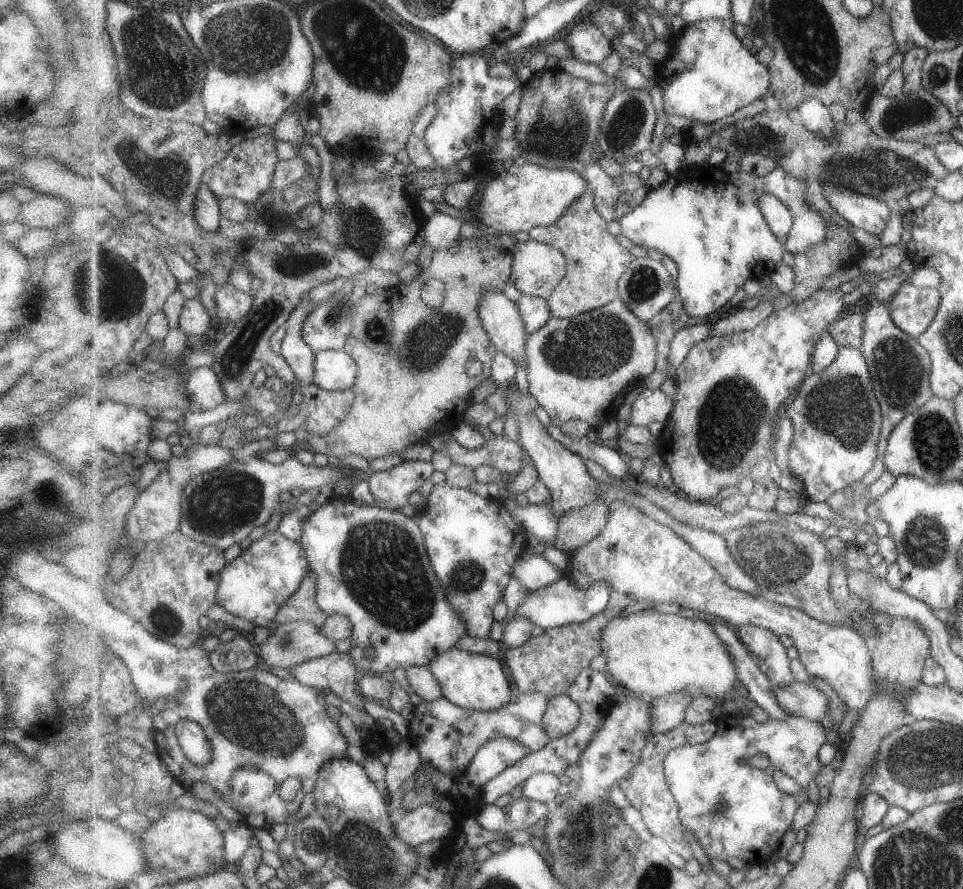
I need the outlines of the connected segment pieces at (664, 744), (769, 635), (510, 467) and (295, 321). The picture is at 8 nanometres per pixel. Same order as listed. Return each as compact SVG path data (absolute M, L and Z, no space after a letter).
M683 721L679 726L667 732L657 733L650 738L650 742L643 749L642 759L635 765L635 768L617 783L617 786L625 791L630 805L643 812L646 828L651 830L655 836L663 838L667 844L671 844L672 852L681 854L685 860L695 858L694 848L687 840L680 817L679 803L675 800L671 785L666 779L665 760L673 749L683 745L703 744L716 734L717 722L714 721L706 722L704 725L694 725Z
M742 625L738 627L738 635L754 656L768 665L767 676L773 686L789 686L795 681L787 648L781 644L776 632L755 625Z
M502 434L492 435L481 448L475 450L461 446L453 437L445 442L446 448L441 450L450 455L453 464L459 463L474 469L481 465L495 465L507 474L508 481L523 467L521 453L525 450L518 442Z
M301 304L294 310L294 314L285 324L288 333L282 342L280 352L296 376L298 390L314 384L314 362L317 353L303 340L301 331L308 314Z

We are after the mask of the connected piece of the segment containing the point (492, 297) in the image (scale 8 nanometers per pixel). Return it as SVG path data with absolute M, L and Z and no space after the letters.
M489 291L479 312L493 344L528 374L526 348L531 334L526 329L516 300L505 296L505 293Z

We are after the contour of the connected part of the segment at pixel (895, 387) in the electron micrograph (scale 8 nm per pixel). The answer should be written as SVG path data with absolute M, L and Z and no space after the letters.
M886 303L872 306L866 312L866 329L860 346L870 365L870 375L882 408L882 435L878 456L884 456L891 433L913 412L918 411L934 392L930 383L930 352L910 334L903 332L890 318Z

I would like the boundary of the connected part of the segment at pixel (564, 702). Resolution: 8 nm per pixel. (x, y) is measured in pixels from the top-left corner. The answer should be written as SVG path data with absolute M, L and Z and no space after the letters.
M569 695L550 698L543 715L543 728L553 739L569 735L579 726L582 708Z

